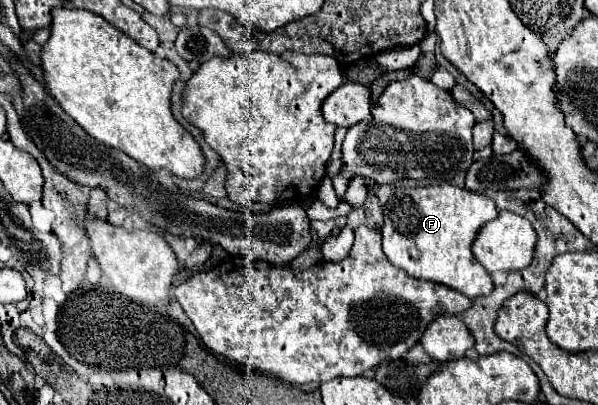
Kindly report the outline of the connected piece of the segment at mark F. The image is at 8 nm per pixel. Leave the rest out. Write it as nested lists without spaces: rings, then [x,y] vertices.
[[[453,184],[409,188],[397,192],[385,204],[385,224],[381,228],[383,250],[391,264],[413,278],[445,284],[469,298],[485,296],[493,290],[493,282],[489,272],[471,254],[471,242],[479,228],[495,218],[495,202],[485,194]]]

